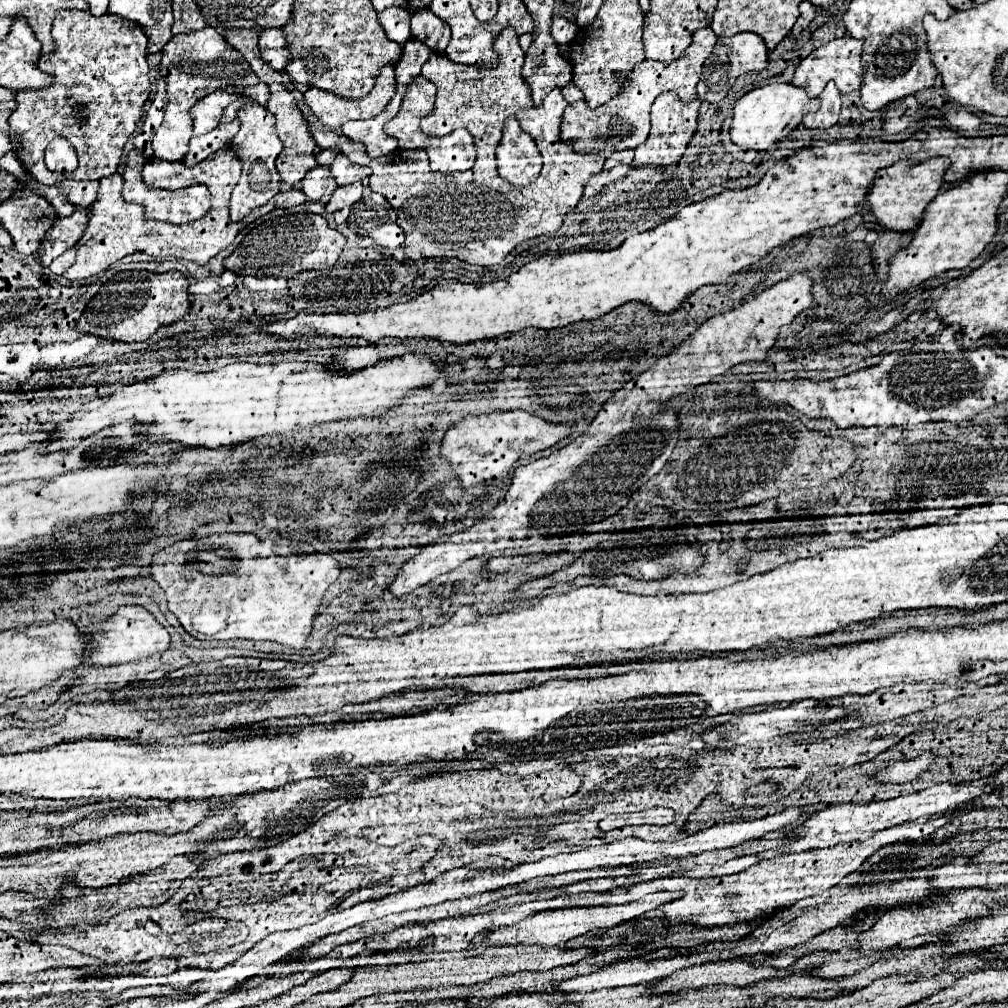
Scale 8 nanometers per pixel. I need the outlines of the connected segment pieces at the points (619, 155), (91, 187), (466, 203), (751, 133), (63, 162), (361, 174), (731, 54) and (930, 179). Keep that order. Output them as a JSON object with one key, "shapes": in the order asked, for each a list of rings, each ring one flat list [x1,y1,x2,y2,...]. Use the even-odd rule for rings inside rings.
{"shapes":[[[616,151,616,153,612,153,608,159,606,159,606,169,612,169,614,165,618,165,618,163,626,163,626,165,630,165,632,163,632,157,634,157,634,151]],[[64,179,64,181,58,183,58,187,66,195,66,199,70,199,72,205,90,207,90,203,96,199,98,181,70,181,70,179]],[[506,27,506,31,500,31,498,39,494,39,494,51,498,51,498,57,500,57,496,67,462,65,462,63,450,61,446,55,434,55,422,65,420,75,432,81,438,93,436,93,432,113,420,121,421,129,431,136,443,137,458,127,464,127,470,131,470,135,476,141,478,157,476,157,474,169,446,174,450,175,450,179,446,179,446,187,426,187,422,195,414,195,414,199,410,199,410,207,406,207,406,215,398,215,398,225,406,233,404,253,412,261,422,257,458,257,472,265,496,265,516,245,524,243,526,239,558,231,564,223,566,213,578,205,588,179,602,171,604,157,594,153,578,153,574,151,572,143,564,145,560,141,560,123,562,123,564,109,568,105,560,89,550,91,550,95,546,95,546,101,540,107,534,107,530,99,530,89,526,87,522,79,524,51,518,45,518,35,514,27],[526,107,532,107,532,113,536,113,536,137,546,137,546,163,534,183,530,183,528,187,516,187,498,175,496,145,500,143,500,137,502,137,504,119,512,113,518,115]],[[770,83,764,87,756,87,740,97,734,105,730,135,732,141,742,149,768,151,774,149,776,141,782,141,794,131,806,113,818,111,818,97,808,97,802,87,792,87,790,83]],[[64,137,52,139,50,145,46,147,46,167,58,173,68,173,78,167,76,151]],[[338,153,334,163,330,165,332,169,332,175,336,179,338,185,350,185,350,183,356,183,356,181,362,181,370,175,370,169,368,167,362,167,362,165,356,165,352,163,346,155]],[[738,33,730,39,720,37,718,43,714,45,710,57,702,65,702,75,700,75,700,81,698,81,698,87,696,87,698,99,708,101,708,103,718,103,726,97,728,89,734,85,734,81,742,73,762,71,766,65,768,65,768,49,766,49,762,37,758,37,754,33]],[[932,157,922,163,912,163,902,159,902,163,894,163,876,173,874,183,868,191,870,211,876,217,878,225,892,231,912,231,922,221,922,213,926,205,936,197,938,189,944,185,942,175,948,169,948,157]]]}

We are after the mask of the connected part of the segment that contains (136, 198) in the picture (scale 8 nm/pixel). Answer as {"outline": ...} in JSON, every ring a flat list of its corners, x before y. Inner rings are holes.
{"outline":[[136,147,128,153,128,161,126,161,126,171,124,171,124,189,122,195,128,203,140,203,144,205,144,215,146,219,158,219,158,221,166,221,166,223,192,223,196,219,200,219,202,215,206,215,206,211,210,209,210,191,206,185,194,185,194,187,184,187,178,191,168,191,168,189,154,189,150,185,146,185,146,181,142,179,142,167,152,161,148,157,144,157]]}

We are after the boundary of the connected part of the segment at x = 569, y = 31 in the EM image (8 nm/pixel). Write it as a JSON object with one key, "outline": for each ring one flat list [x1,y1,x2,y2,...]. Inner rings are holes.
{"outline":[[554,15,552,17,552,37,554,37,554,41,558,45,570,43,574,39,574,35,576,35,576,29,578,29,578,25,568,21,568,19,564,19,562,15]]}

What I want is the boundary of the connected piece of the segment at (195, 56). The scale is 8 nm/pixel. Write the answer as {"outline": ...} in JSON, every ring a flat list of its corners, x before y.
{"outline":[[204,27,194,33,176,35,164,45,160,71,166,81,168,105,164,109,164,121,152,137,154,157,166,161,182,161,186,157,188,141,192,137,192,117,188,115,188,111,198,99,212,91,222,89,228,93,240,93,250,99,256,99,260,105,266,105,270,89,244,63,246,59,242,54,228,45,214,27]]}

